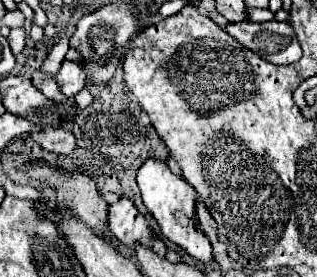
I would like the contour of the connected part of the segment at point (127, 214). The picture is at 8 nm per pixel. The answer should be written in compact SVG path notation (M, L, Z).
M119 198L117 202L109 204L107 210L109 210L109 230L125 246L133 248L135 242L141 242L159 256L165 256L167 252L165 242L151 232L149 222L145 220L143 214L139 214L139 210L129 198Z

